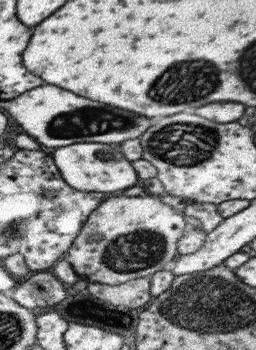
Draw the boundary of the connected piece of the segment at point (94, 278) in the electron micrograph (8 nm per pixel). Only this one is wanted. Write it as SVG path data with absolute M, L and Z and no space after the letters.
M112 196L99 203L86 218L78 235L72 240L64 259L75 274L86 283L115 286L133 278L151 278L154 273L166 271L177 252L177 241L185 231L184 216L171 206L163 204L160 196Z

